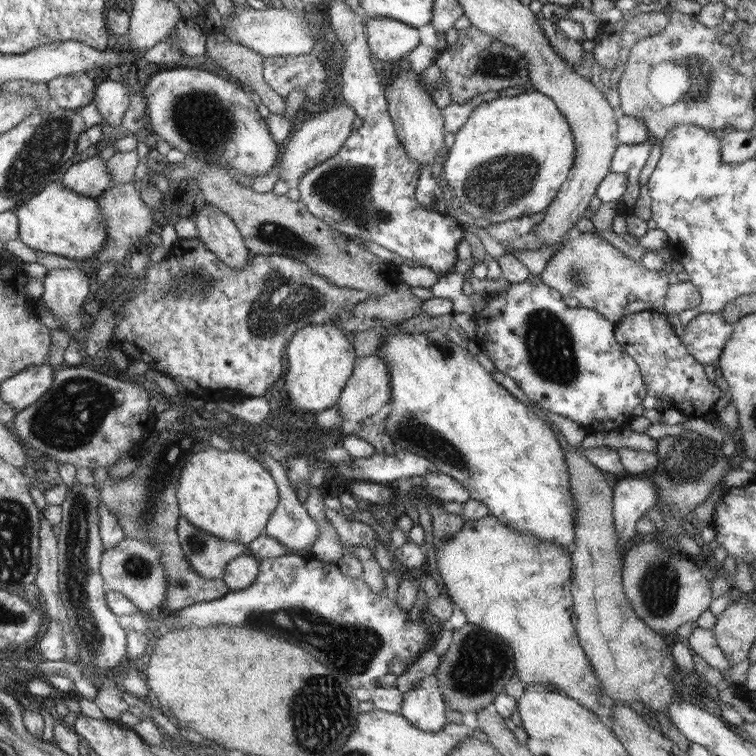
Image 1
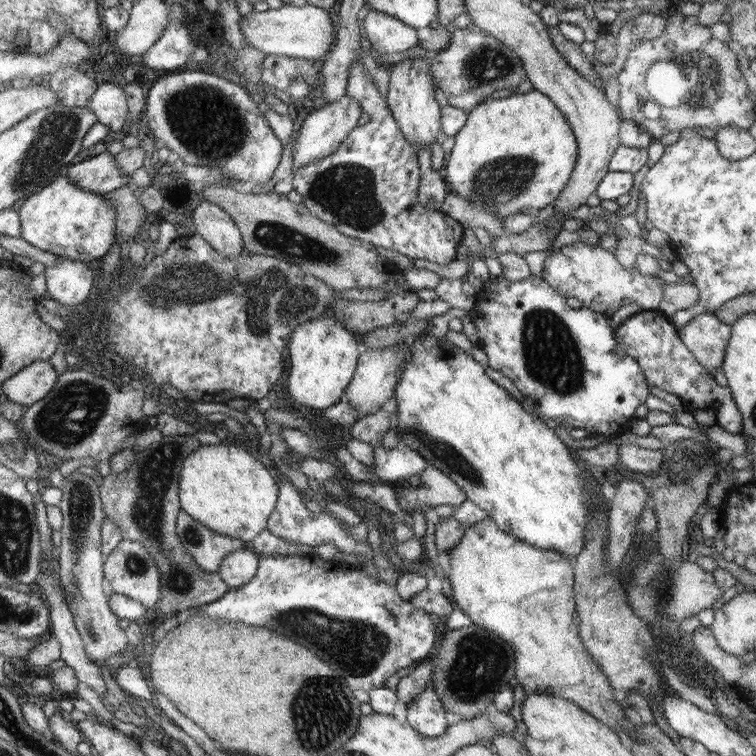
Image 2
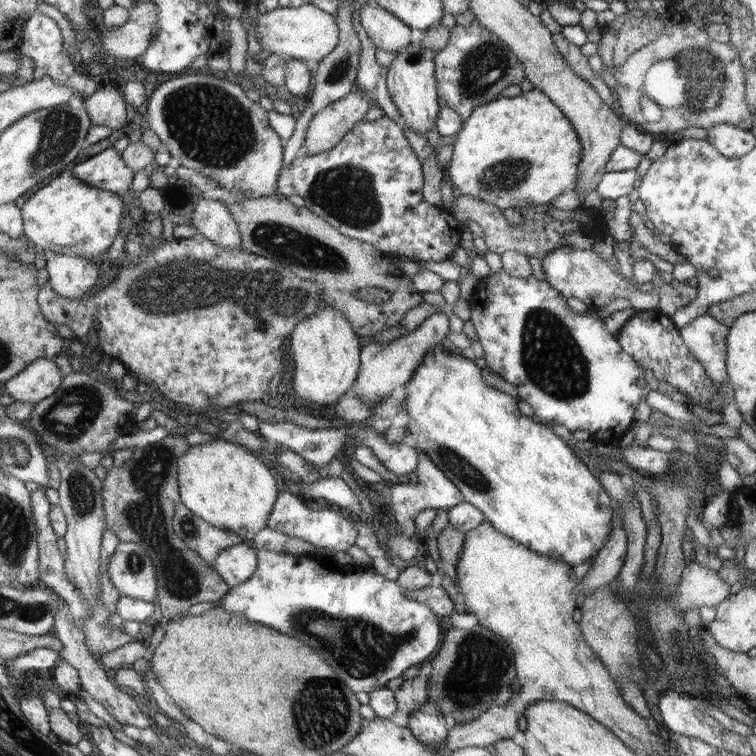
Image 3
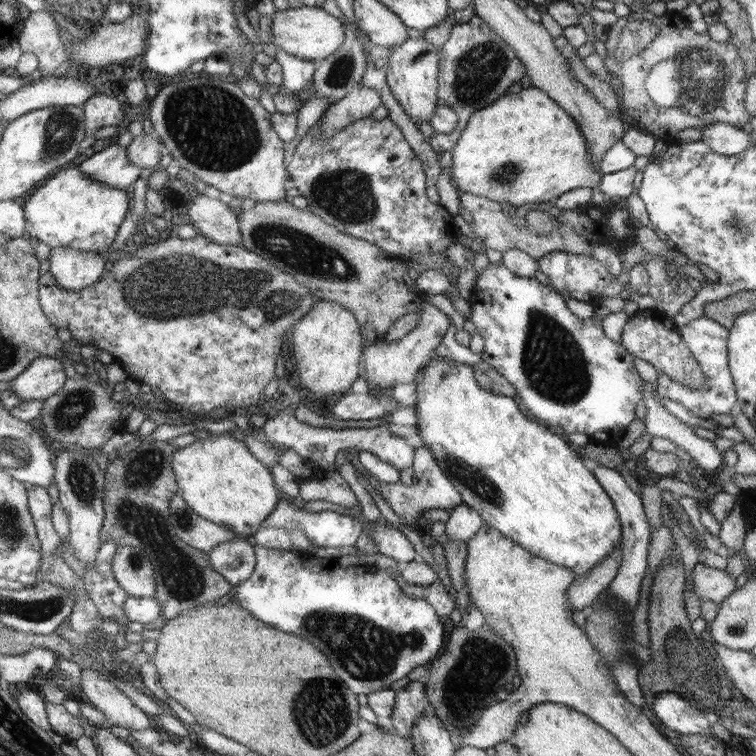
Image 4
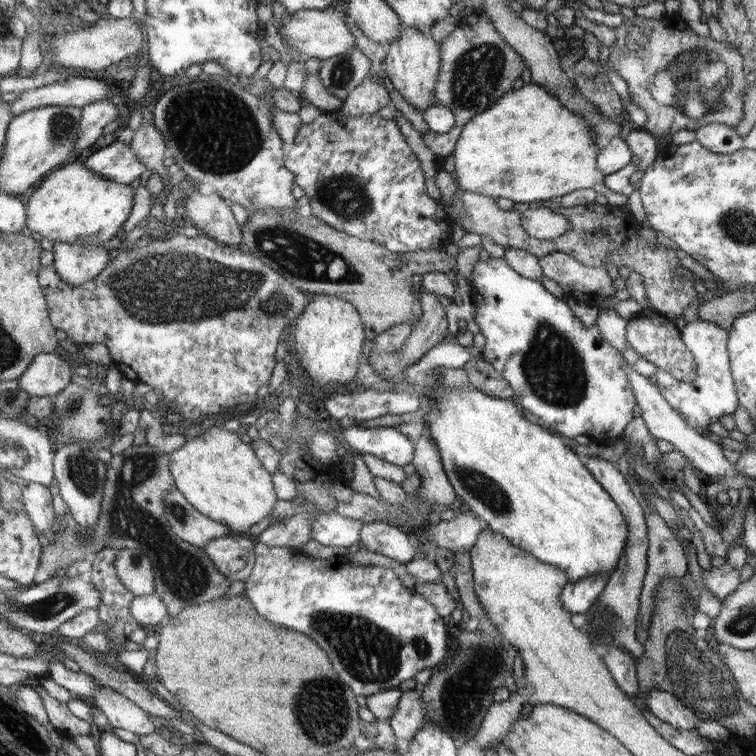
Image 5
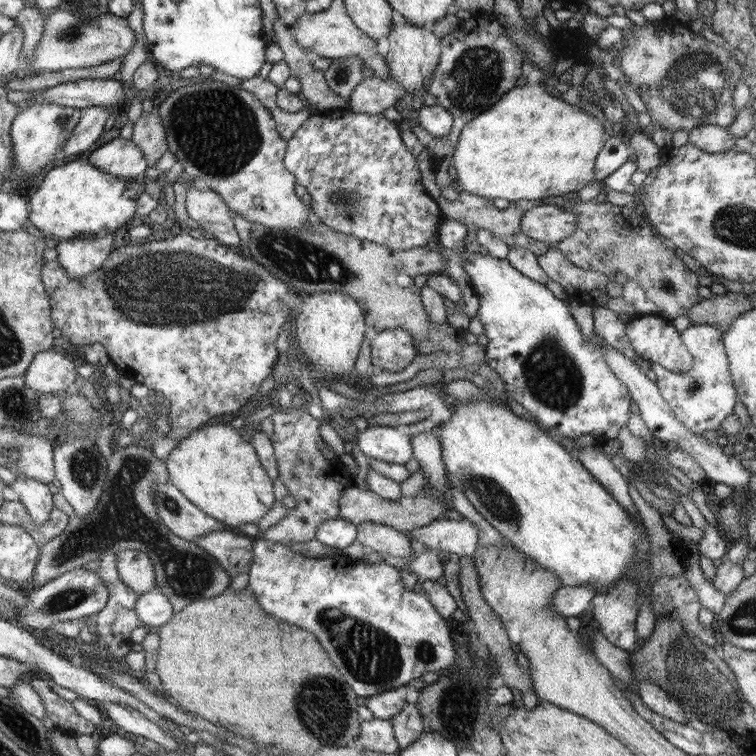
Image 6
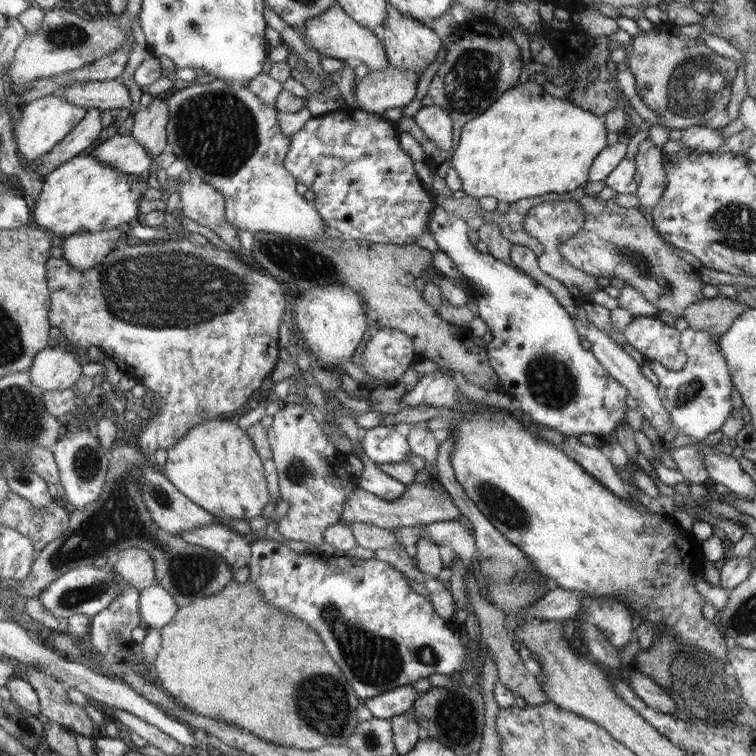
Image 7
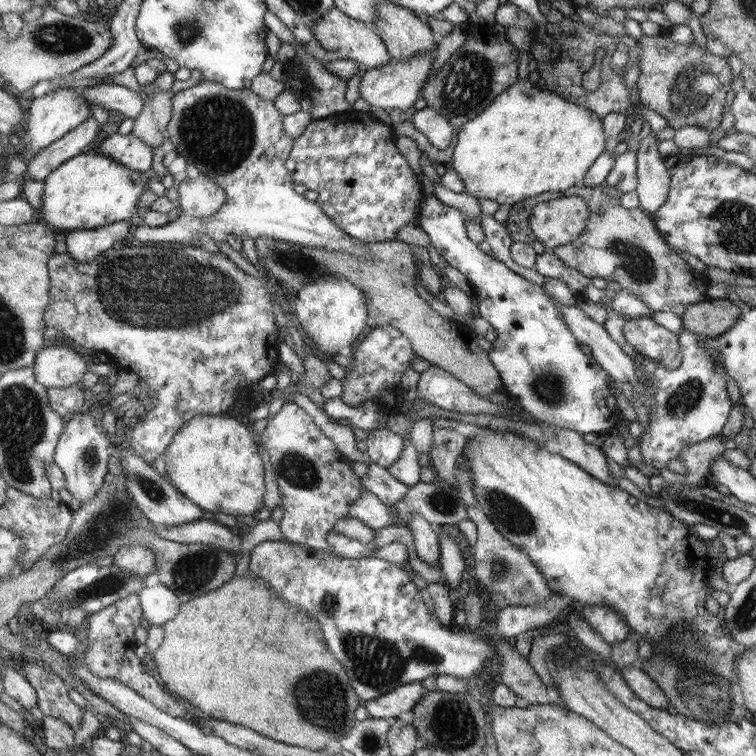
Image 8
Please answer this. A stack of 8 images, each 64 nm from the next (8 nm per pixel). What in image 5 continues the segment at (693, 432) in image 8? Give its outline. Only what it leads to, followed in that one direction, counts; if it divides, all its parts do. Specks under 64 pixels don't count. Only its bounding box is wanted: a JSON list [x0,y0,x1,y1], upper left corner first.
[652,320,740,429]

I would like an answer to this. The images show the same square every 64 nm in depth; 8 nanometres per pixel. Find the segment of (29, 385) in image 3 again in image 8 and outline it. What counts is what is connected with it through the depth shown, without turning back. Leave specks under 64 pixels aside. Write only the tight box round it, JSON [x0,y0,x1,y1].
[33,342,88,390]

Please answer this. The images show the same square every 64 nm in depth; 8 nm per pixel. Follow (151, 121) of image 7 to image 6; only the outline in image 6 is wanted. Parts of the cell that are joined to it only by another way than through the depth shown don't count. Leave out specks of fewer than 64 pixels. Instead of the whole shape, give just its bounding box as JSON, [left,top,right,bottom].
[131,107,169,167]

